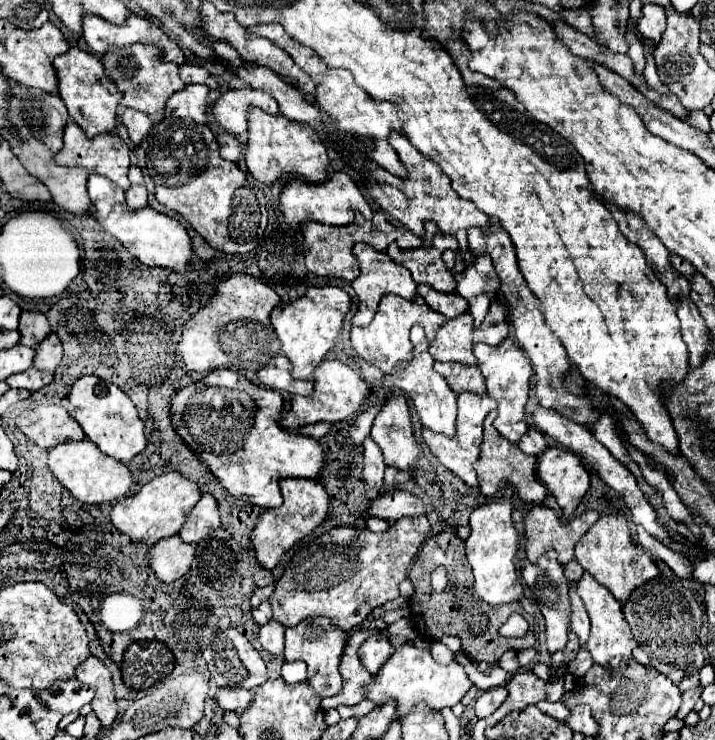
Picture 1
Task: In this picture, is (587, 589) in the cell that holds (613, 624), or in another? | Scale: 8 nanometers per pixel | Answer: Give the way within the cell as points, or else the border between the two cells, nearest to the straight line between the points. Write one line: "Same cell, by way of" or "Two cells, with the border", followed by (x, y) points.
Same cell, by way of (609, 626)

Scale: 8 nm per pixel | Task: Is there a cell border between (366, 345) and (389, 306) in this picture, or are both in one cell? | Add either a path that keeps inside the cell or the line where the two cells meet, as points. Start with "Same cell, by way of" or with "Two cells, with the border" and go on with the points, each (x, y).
Same cell, by way of (391, 328)

